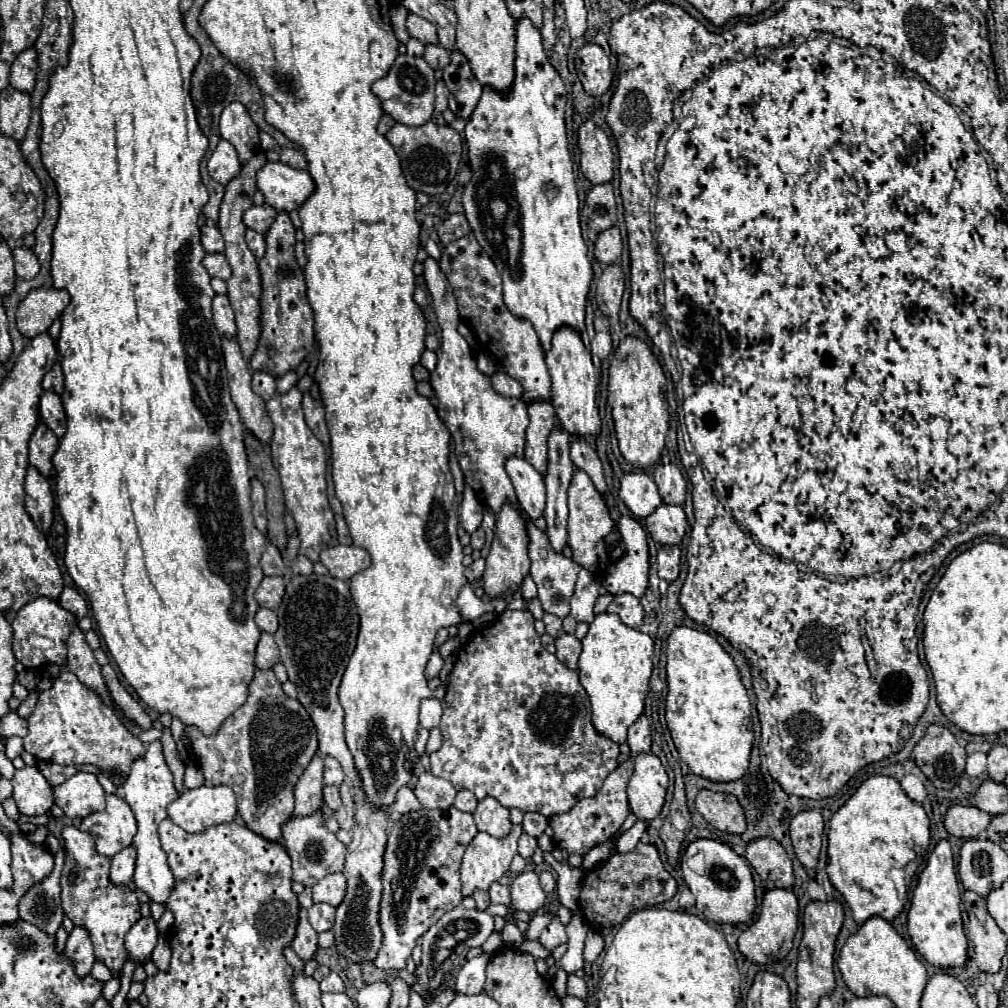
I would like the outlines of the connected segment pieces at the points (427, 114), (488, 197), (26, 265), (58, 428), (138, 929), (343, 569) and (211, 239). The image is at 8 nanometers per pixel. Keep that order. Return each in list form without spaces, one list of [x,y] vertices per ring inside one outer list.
[[[398,55],[394,65],[390,67],[388,75],[378,79],[372,85],[372,93],[380,99],[380,105],[386,115],[390,115],[394,121],[416,127],[430,121],[434,113],[434,71],[422,57],[412,55]]]
[[[522,17],[516,27],[514,83],[508,91],[496,91],[486,85],[464,129],[472,171],[472,177],[462,191],[466,219],[478,243],[498,267],[504,283],[506,307],[512,315],[524,317],[534,325],[544,351],[550,349],[550,335],[554,335],[558,327],[568,325],[578,331],[584,329],[586,295],[594,277],[588,249],[582,239],[579,198],[564,127],[564,105],[566,89],[544,53],[540,29],[536,29],[528,17]]]
[[[20,247],[20,249],[14,249],[12,255],[16,259],[16,275],[18,275],[18,279],[32,279],[40,271],[38,257],[34,255],[32,249]]]
[[[44,391],[42,399],[40,399],[40,417],[58,437],[64,437],[64,433],[66,433],[66,413],[64,413],[60,395],[56,395],[52,391]]]
[[[140,917],[132,925],[132,929],[126,933],[126,949],[130,953],[130,959],[144,963],[152,955],[156,941],[158,941],[158,929],[156,929],[154,919]]]
[[[334,545],[322,549],[320,563],[330,571],[332,577],[348,581],[352,575],[364,571],[370,565],[370,555],[368,551],[354,545]]]
[[[202,225],[200,231],[202,231],[202,247],[206,249],[206,253],[222,253],[224,251],[224,239],[216,227]]]

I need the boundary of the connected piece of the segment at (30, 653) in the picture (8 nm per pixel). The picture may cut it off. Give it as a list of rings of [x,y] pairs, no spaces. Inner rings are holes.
[[[36,597],[34,601],[26,603],[12,621],[16,659],[32,669],[44,667],[48,663],[66,663],[66,639],[70,637],[74,625],[76,625],[76,615],[62,609],[58,601],[52,601],[48,597]]]

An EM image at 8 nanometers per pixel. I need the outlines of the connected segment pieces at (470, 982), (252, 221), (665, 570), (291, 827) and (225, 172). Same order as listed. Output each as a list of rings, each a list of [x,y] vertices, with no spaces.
[[[486,953],[466,961],[458,975],[456,975],[456,983],[454,983],[454,989],[456,993],[464,993],[464,995],[476,995],[476,993],[482,993],[484,989],[484,979],[486,979],[486,965],[488,965],[490,957]]]
[[[268,203],[252,205],[250,209],[244,211],[244,223],[246,223],[246,227],[250,227],[258,233],[266,233],[270,229],[270,225],[274,223],[276,215],[278,215],[278,211]]]
[[[664,545],[660,551],[658,551],[658,575],[660,579],[664,581],[674,581],[680,573],[680,563],[682,563],[682,553],[680,553],[680,547],[678,545]]]
[[[322,809],[314,811],[312,815],[306,815],[306,817],[290,815],[282,823],[282,843],[284,843],[286,853],[292,859],[292,871],[294,871],[292,879],[306,885],[306,887],[312,887],[318,879],[322,879],[334,871],[344,869],[346,847],[336,839],[334,833],[330,833],[326,829],[324,819],[322,819]]]
[[[220,141],[218,147],[214,149],[212,157],[208,159],[208,173],[214,181],[226,185],[230,179],[234,179],[234,175],[238,175],[240,171],[240,161],[236,155],[236,149],[228,143],[228,141]]]

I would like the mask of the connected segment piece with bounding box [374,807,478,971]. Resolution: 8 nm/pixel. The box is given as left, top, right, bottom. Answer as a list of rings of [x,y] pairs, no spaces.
[[[418,809],[402,815],[388,837],[384,863],[384,893],[382,893],[382,951],[374,965],[378,969],[404,969],[416,945],[416,939],[426,933],[444,913],[462,903],[460,863],[468,843],[476,837],[472,813],[450,809]]]

